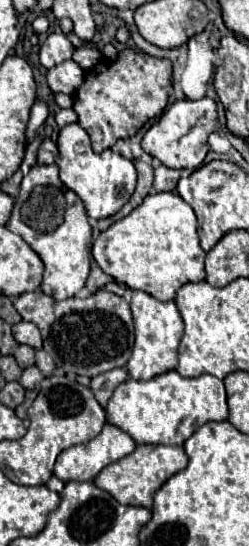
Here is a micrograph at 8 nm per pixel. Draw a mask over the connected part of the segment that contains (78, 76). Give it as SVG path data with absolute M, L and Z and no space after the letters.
M67 60L67 62L47 70L47 84L54 94L62 93L56 92L54 84L83 84L83 74L85 72L83 72L83 68L77 62Z

